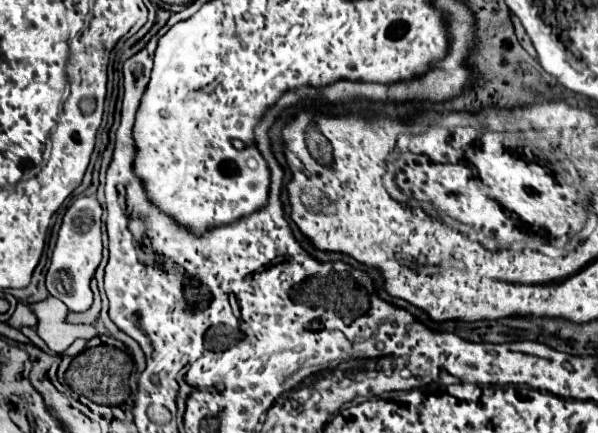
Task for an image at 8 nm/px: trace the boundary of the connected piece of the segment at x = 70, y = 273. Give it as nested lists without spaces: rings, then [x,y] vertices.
[[[88,196],[78,198],[62,218],[56,248],[52,252],[50,268],[46,274],[46,288],[52,296],[62,300],[72,312],[84,312],[92,306],[90,280],[102,260],[100,216],[102,216],[102,208],[96,198],[88,198]]]

